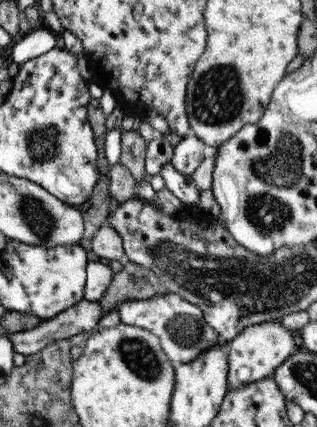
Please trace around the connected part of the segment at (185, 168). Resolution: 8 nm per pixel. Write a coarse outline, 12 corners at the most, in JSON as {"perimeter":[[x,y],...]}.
{"perimeter":[[183,137],[170,162],[191,176],[208,150],[199,137]]}

